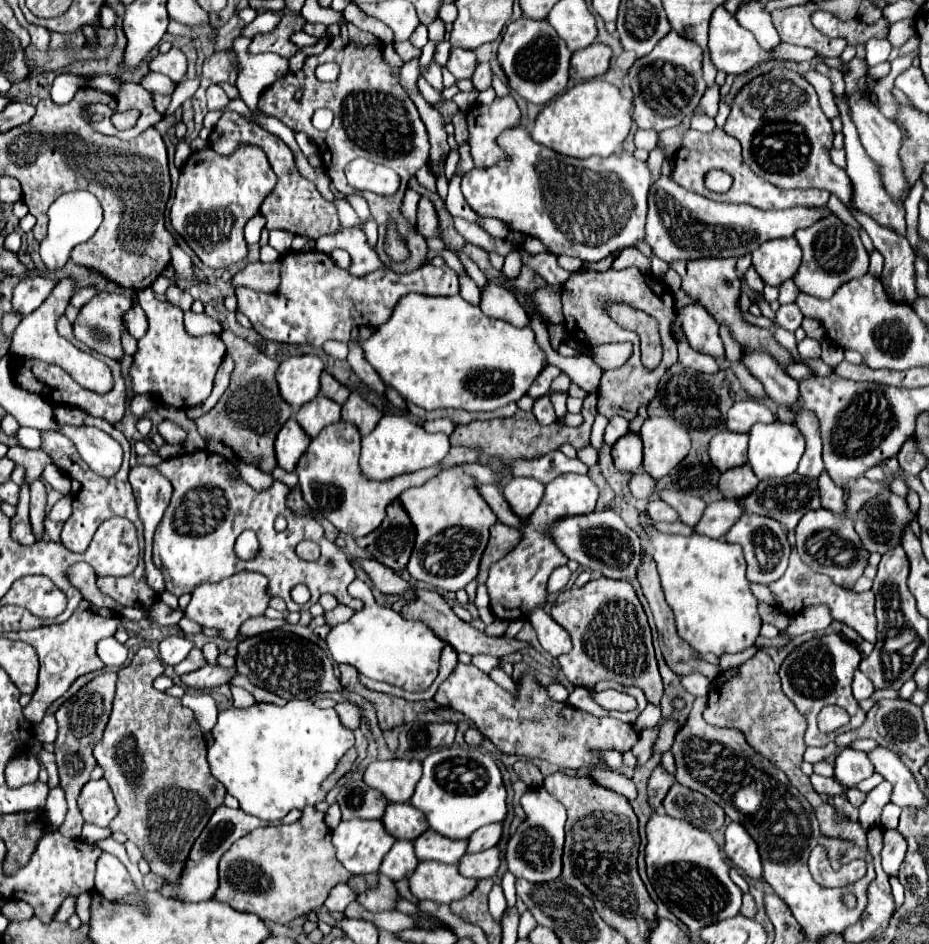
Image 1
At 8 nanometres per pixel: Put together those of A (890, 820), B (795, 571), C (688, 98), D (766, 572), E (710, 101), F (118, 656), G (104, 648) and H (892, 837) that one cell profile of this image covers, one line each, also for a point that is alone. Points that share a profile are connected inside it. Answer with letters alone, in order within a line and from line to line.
A
B
C
D
E
F G
H

